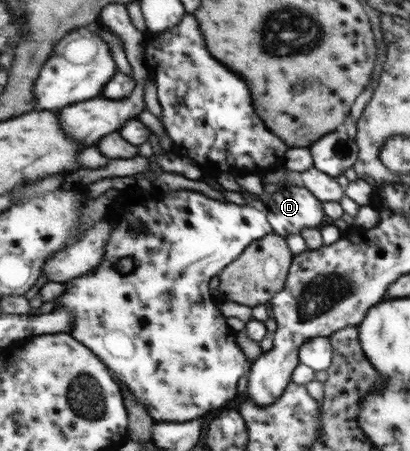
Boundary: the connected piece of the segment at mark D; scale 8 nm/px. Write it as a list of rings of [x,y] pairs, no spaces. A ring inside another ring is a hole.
[[[286,184],[266,197],[266,217],[274,235],[286,238],[307,228],[318,228],[324,214],[320,201],[304,187]]]

